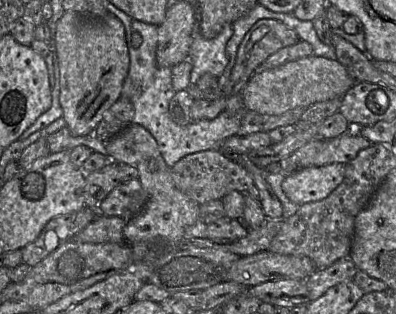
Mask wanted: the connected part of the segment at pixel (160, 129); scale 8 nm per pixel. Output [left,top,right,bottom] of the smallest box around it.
[121,19,247,168]

